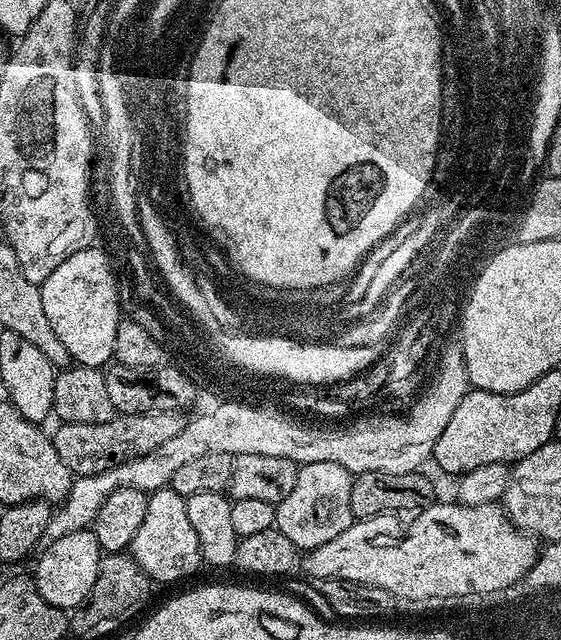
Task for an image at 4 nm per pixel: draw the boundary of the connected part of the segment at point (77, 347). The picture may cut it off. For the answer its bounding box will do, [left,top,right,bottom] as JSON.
[39,245,122,368]

